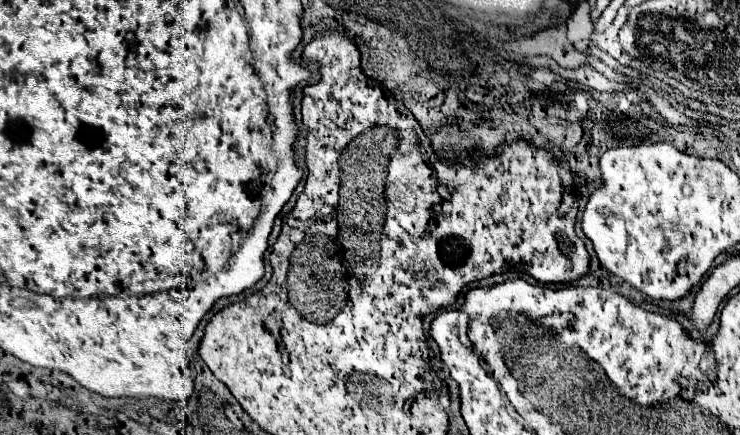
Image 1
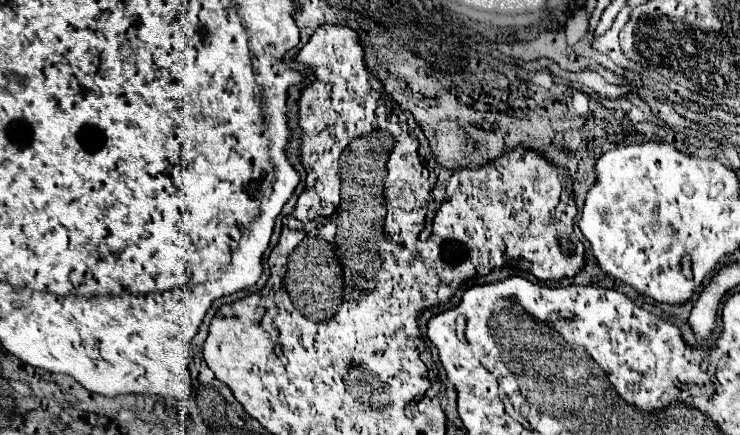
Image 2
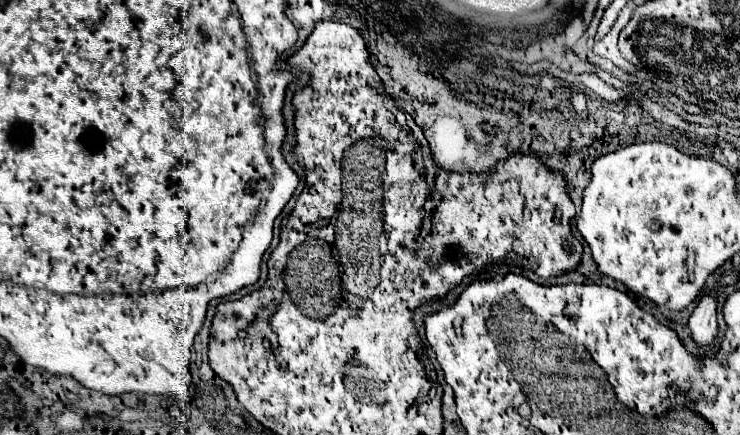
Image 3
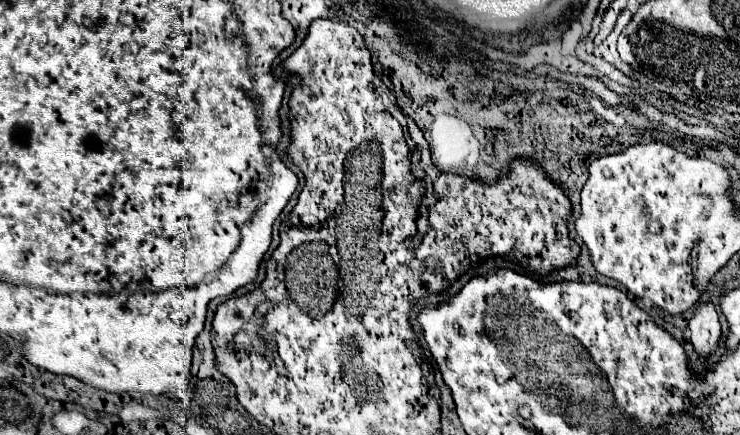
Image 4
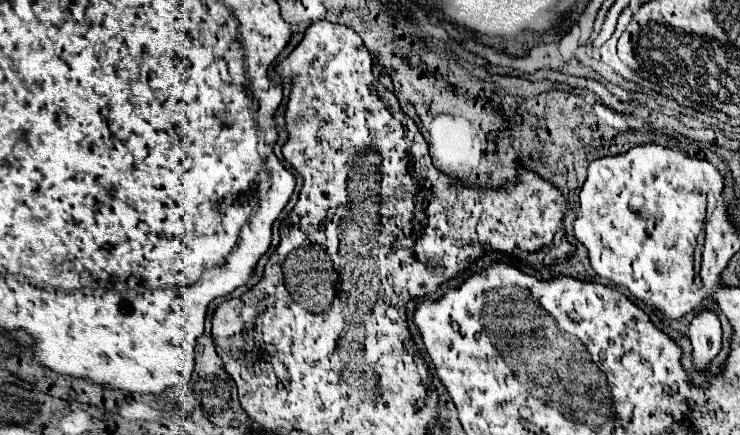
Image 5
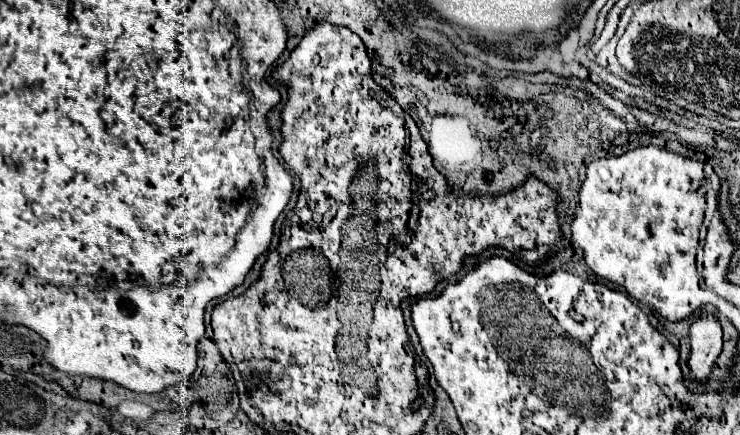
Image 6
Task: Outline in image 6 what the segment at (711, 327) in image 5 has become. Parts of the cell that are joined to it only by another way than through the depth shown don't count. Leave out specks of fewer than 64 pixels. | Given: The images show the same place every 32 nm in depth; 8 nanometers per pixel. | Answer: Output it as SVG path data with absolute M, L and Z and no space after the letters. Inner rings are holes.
M700 316L692 322L690 326L690 344L692 344L692 354L690 354L690 370L692 370L692 376L696 380L706 380L710 370L712 370L712 364L714 360L718 358L718 354L722 352L722 328L720 328L720 322L716 316Z

